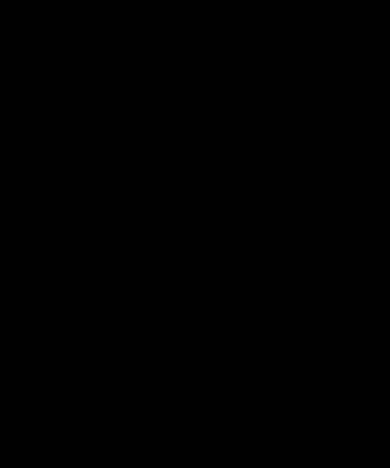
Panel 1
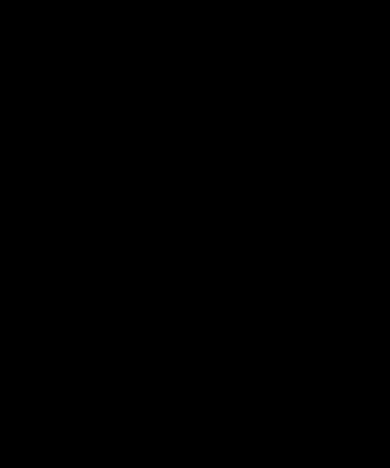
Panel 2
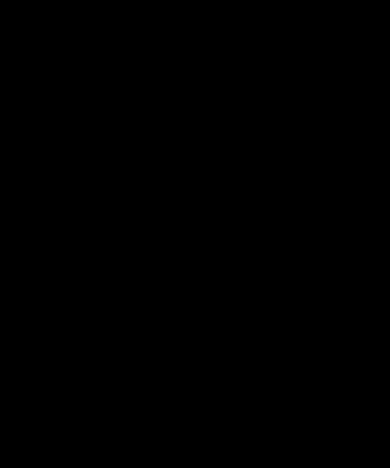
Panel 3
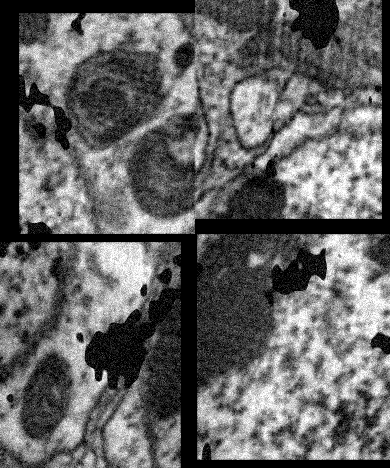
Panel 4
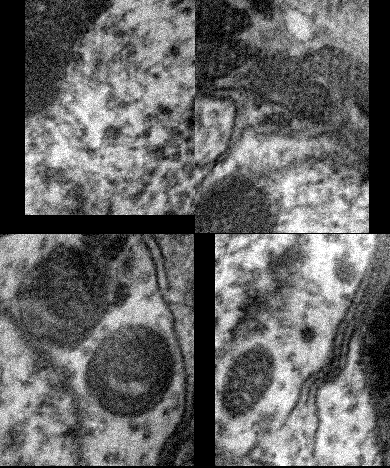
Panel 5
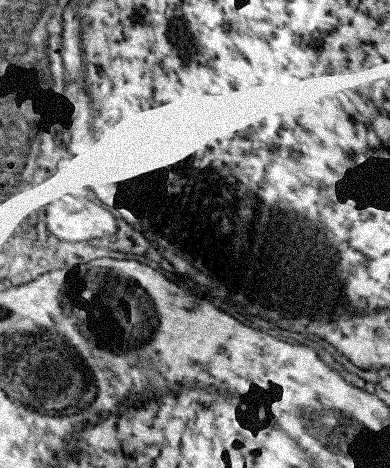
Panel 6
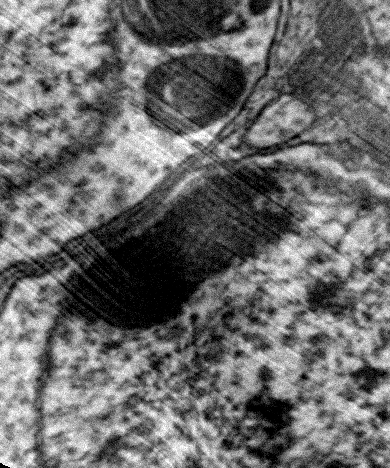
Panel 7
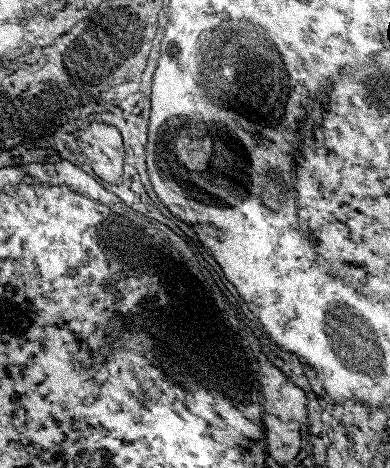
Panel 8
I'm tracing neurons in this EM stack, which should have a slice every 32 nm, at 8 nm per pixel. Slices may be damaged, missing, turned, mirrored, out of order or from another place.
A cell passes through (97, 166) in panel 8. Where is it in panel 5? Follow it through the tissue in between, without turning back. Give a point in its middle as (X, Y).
(209, 123)

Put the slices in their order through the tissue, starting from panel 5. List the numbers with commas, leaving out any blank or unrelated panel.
5, 7, 6, 4, 8

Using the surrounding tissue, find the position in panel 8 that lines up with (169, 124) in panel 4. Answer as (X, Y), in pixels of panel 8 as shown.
(200, 118)

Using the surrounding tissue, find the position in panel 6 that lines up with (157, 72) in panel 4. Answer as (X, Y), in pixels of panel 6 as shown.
(15, 334)

